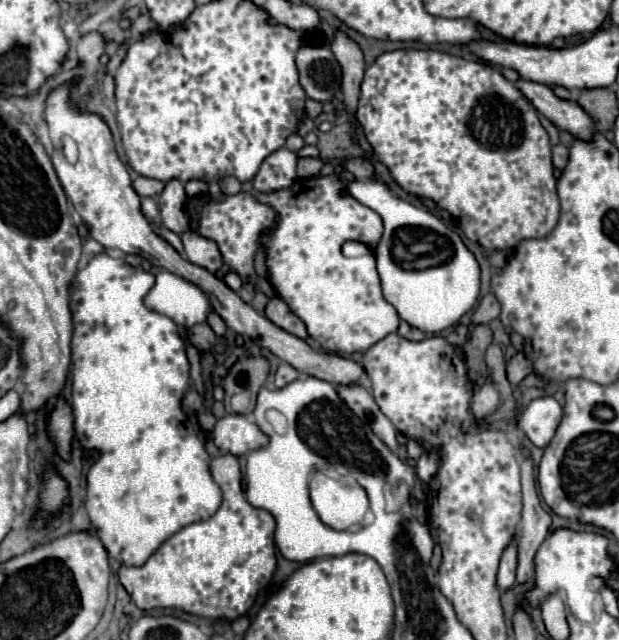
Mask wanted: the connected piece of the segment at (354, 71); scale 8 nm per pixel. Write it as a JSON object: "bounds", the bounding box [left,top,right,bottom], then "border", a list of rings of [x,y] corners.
{"bounds":[332,32,366,124],"border":[[[344,32],[336,34],[336,40],[332,42],[332,52],[338,58],[338,64],[342,66],[342,96],[344,96],[344,106],[348,114],[352,116],[354,124],[354,114],[356,114],[356,104],[360,98],[360,84],[362,76],[366,70],[362,50],[358,44],[354,44]]]}

